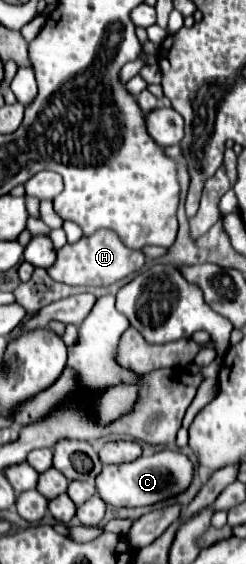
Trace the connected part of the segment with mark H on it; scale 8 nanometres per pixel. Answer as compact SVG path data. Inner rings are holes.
M98 232L94 236L84 236L76 244L66 244L58 250L56 264L48 268L48 274L62 284L68 286L110 286L118 280L136 274L146 264L146 256L142 252L134 252L126 248L114 232Z

